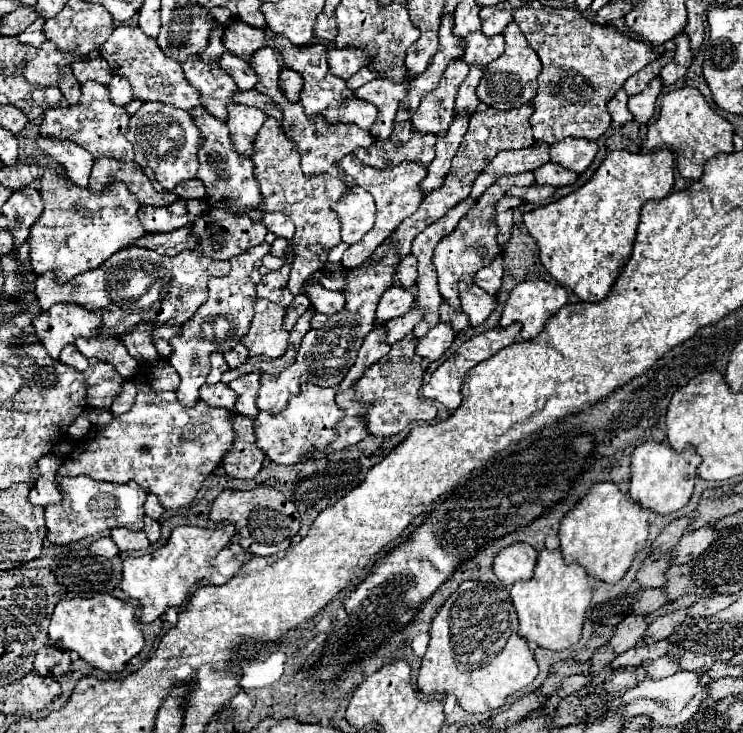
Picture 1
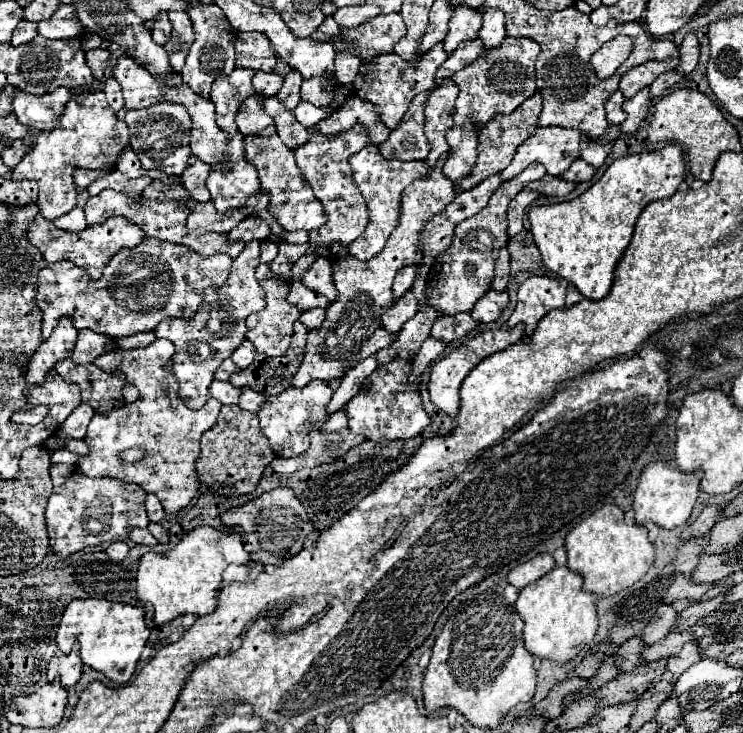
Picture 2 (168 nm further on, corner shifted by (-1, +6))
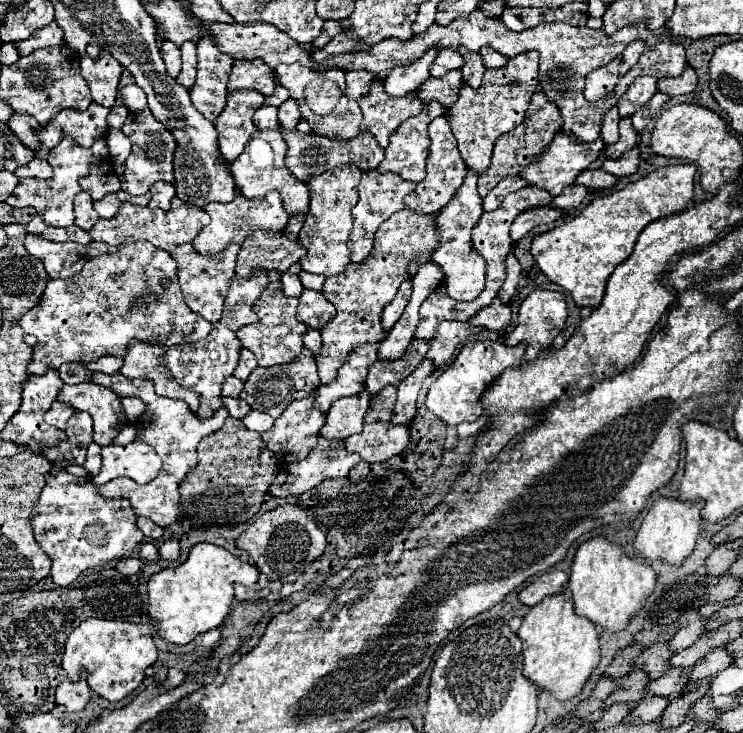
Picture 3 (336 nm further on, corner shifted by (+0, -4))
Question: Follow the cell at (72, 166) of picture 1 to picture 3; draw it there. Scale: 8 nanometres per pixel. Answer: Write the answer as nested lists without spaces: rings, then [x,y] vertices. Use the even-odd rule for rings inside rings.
[[[88,174],[80,178],[80,186],[84,192],[92,196],[92,200],[100,200],[108,192],[120,190],[120,180],[116,174]]]

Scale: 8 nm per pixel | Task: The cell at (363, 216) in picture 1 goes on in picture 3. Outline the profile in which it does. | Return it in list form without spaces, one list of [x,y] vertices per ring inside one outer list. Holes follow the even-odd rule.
[[[346,164],[346,166],[336,166],[320,176],[312,176],[312,180],[308,180],[310,210],[298,236],[298,242],[308,252],[300,260],[302,270],[312,274],[322,274],[322,276],[334,276],[344,272],[346,264],[350,262],[350,248],[348,248],[348,236],[352,230],[350,210],[358,200],[356,186],[358,186],[360,174],[362,174],[360,168],[356,168],[354,164]]]

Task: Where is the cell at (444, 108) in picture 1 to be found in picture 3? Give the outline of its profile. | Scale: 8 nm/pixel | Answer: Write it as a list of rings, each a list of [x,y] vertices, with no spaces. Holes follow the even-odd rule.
[[[438,116],[436,120],[432,120],[432,124],[428,126],[428,134],[430,134],[432,144],[430,144],[430,152],[428,152],[428,160],[426,160],[426,178],[416,186],[414,192],[410,192],[406,196],[404,204],[408,208],[412,208],[414,212],[434,214],[452,198],[456,188],[462,184],[462,180],[466,176],[466,164],[456,148],[456,138],[450,130],[446,116]]]

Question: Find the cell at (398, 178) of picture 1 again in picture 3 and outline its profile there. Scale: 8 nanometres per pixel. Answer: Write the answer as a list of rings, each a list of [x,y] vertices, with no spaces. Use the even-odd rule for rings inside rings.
[[[372,170],[372,172],[362,172],[362,178],[360,178],[360,184],[358,184],[358,204],[352,208],[352,216],[354,216],[354,228],[350,232],[350,250],[352,250],[352,262],[360,264],[364,262],[364,258],[370,256],[372,252],[372,244],[374,244],[374,234],[378,230],[378,226],[388,220],[394,212],[402,210],[404,208],[404,196],[410,194],[412,190],[416,188],[416,182],[406,182],[402,180],[400,176],[388,172],[388,174],[382,174],[378,170]]]

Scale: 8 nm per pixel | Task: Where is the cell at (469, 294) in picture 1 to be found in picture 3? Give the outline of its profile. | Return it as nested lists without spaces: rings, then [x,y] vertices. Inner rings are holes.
[[[494,298],[488,308],[482,308],[476,316],[470,320],[474,326],[484,326],[488,330],[504,330],[512,324],[510,306],[502,304],[500,298]]]

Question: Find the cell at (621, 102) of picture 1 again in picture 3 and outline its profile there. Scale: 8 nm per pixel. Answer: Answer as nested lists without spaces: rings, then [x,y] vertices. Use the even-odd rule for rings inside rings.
[[[612,106],[606,116],[604,116],[604,122],[602,122],[602,134],[600,138],[604,140],[604,144],[612,144],[618,140],[618,122],[620,122],[620,114],[618,114],[618,108]]]

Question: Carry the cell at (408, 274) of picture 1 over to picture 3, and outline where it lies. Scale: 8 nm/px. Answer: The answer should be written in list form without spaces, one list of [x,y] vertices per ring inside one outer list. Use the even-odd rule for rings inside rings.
[[[408,280],[408,282],[400,284],[394,300],[384,308],[384,312],[382,312],[382,324],[384,324],[386,330],[390,330],[398,322],[398,318],[402,316],[406,304],[410,300],[410,292],[412,292],[412,288],[410,288],[410,280]]]

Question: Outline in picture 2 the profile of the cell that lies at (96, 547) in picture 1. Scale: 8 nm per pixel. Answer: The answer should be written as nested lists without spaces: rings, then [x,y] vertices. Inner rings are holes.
[[[113,542],[109,548],[107,548],[107,556],[113,558],[113,560],[125,560],[129,552],[129,546],[125,542]]]

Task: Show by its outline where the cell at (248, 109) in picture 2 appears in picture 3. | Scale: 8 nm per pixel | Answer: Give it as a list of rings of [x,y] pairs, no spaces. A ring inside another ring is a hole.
[[[260,106],[254,112],[254,124],[256,124],[258,130],[276,130],[276,128],[280,128],[278,108],[274,108],[274,106]]]

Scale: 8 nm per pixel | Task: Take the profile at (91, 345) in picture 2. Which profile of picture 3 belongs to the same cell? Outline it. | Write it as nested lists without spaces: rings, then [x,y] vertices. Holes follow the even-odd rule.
[[[70,362],[70,364],[62,364],[58,368],[60,378],[64,380],[64,384],[80,384],[80,382],[88,382],[92,378],[92,372],[88,372],[88,368],[84,368],[82,362]]]

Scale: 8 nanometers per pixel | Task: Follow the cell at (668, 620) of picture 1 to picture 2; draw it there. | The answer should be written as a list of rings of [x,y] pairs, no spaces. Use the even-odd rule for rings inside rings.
[[[717,596],[717,598],[705,600],[705,602],[697,602],[697,604],[689,606],[689,608],[685,608],[683,612],[679,612],[679,620],[677,620],[679,628],[677,628],[677,630],[679,630],[679,632],[689,630],[689,628],[695,626],[701,618],[705,618],[709,612],[717,610],[723,602],[725,602],[725,596]]]

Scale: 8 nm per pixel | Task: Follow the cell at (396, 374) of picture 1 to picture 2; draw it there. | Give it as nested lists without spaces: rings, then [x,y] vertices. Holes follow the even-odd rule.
[[[393,360],[385,366],[377,366],[375,374],[365,380],[361,394],[349,402],[345,408],[349,418],[349,430],[353,434],[361,434],[371,442],[389,442],[389,440],[407,440],[417,434],[431,422],[427,412],[421,406],[417,384],[409,384],[407,376],[411,370],[411,362]]]

